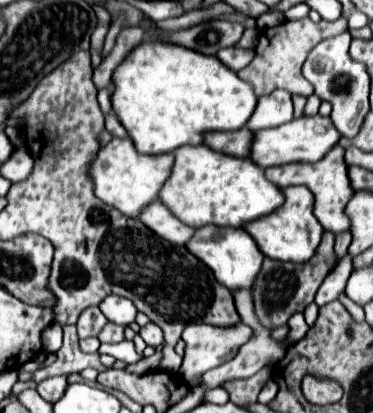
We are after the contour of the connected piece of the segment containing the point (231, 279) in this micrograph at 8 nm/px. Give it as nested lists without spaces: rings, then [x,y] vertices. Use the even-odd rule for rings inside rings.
[[[200,227],[200,229],[196,229],[196,235],[192,235],[192,239],[186,243],[186,247],[202,263],[206,263],[212,269],[214,277],[220,283],[224,283],[228,289],[240,289],[240,287],[252,289],[252,283],[254,283],[254,279],[262,267],[262,259],[264,259],[258,245],[244,229],[232,231],[230,227]]]

